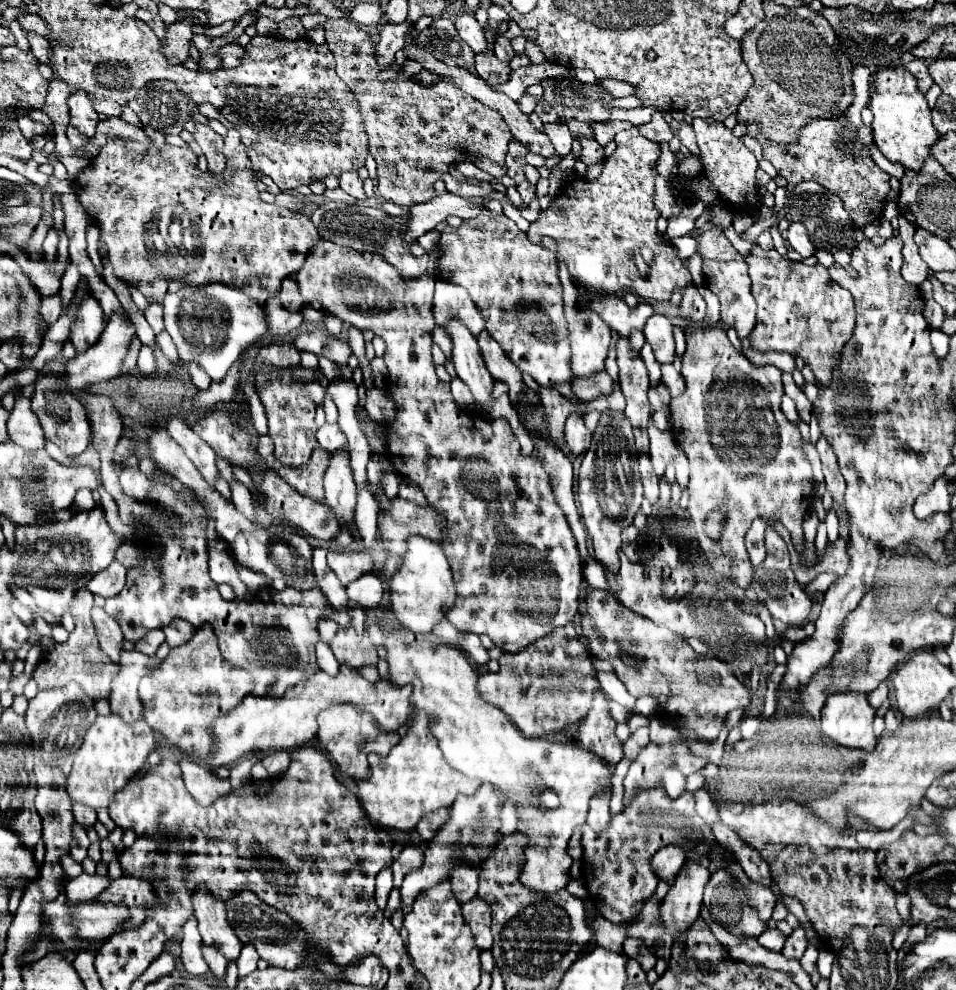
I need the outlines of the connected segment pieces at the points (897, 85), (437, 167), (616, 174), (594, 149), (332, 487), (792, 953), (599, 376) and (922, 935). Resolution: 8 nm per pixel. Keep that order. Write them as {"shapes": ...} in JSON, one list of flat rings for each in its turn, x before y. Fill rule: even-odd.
{"shapes":[[[880,69,876,77,878,93,870,99,870,109,874,113,872,119,872,135,876,147,884,153,886,159,902,163,906,169,920,171,924,161,932,155,932,143,938,141,940,133,936,131,930,107,926,97,918,91,916,79,906,69]],[[346,17,328,19,324,23,324,29,326,29,326,45,336,59,336,73,360,103,364,125,370,137,370,155,378,163,376,187,386,201,392,201,396,205,406,205,406,207,430,201,434,197,434,181,440,179,444,173,448,173,450,163,454,161,460,161,460,159,474,161,476,157,486,157,496,163,504,161,512,133,508,133,508,125,504,125,504,119,500,117,500,113,496,113,496,109,488,109,488,105,480,103,478,99,458,89,452,79,440,81,430,87,420,85,414,77,406,77,402,73,402,67,396,63,392,63,390,69,394,69,398,77,386,83,378,81,378,75,386,69,378,65,376,41,370,37,370,33,366,33,364,29,358,29,358,25]],[[628,133,628,147,634,145,636,167,632,167,634,161,628,153,628,161,626,157,622,161,614,161,614,157,606,159,600,177,594,181,588,181,586,177,580,179,578,173,570,173,550,207,540,211,538,221,530,225,526,235,536,245,542,245,544,237,554,239,558,255,562,255,576,285,598,293,634,293,640,299,668,301,674,287,684,289,692,279,682,267,682,261,676,257,674,245,656,227,660,213,652,197,658,175,656,163,660,157,660,145],[642,247,650,247,656,253,646,277,638,273,634,257,628,257,628,251]],[[578,135,576,141,582,145,582,161,586,165,592,165,592,163,600,163,604,159,604,147,592,139,592,137,584,137,584,135]],[[346,447,330,453,330,463,324,473,324,497,340,525,350,529,356,507,356,485,350,467,350,451]],[[796,927,796,929,786,937,782,955,788,957,788,959,800,959,806,947,808,947,808,941,806,941,806,937,804,937,804,929,802,929,802,927]],[[600,371,600,373,594,373,590,377,574,379,572,389,580,399,590,401,598,395,610,395,614,391,614,379,606,371]],[[916,923,916,925,912,925,912,929,908,933,908,939,906,939,906,943,902,947,904,947,904,951,910,951,916,941,924,941,924,939,926,939,926,925]]]}

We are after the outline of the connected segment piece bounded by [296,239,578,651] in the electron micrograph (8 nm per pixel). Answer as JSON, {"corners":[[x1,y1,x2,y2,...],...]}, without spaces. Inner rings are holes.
{"corners":[[320,239,310,249,302,269,296,273,300,293,308,303,320,303,322,308,336,313,348,325,372,329,386,343,384,363,388,367,390,393,396,403,396,421,390,427,396,439,388,441,388,455,392,457,390,461,394,463,396,473,416,483,424,491,428,503,446,515,448,535,442,547,456,575,454,581,458,589,456,603,446,613,448,621,460,631,490,635,496,647,502,645,506,651,518,651,532,643,532,637,536,639,536,631,532,635,532,627,538,625,538,637,542,637,570,621,572,615,576,615,576,601,562,599,558,601,558,611,550,613,524,611,520,607,522,597,518,595,494,595,494,545,502,541,528,543,544,553,550,565,550,559,578,559,576,539,572,537,572,529,568,529,564,511,552,497,548,473,544,473,544,467,536,461,534,453,528,457,520,453,520,443,512,435,508,421,488,419,464,411,454,401,448,383,436,377,430,353,430,331,434,329,434,281,436,279,432,275,424,273,422,277,405,282,398,270,381,255,354,251,326,239],[362,273,371,273,371,277,366,279,372,279,396,297,396,305,392,305,392,309,362,311,346,305,340,307,338,281,362,277]]}

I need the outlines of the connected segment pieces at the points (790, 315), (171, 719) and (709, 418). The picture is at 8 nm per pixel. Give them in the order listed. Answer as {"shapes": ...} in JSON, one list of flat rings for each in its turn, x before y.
{"shapes":[[[754,245,750,255,744,257,748,265,748,275,752,279,752,295,758,303,758,321,756,329,748,335,750,343,758,351,786,351,790,355,798,355,804,359,804,363,814,371,814,377,820,387,828,387,832,379,834,367,840,363,840,349,850,339,854,329,854,299,852,295,836,285,828,269,820,263,816,265,804,265,800,261,790,261,782,257,776,249,762,249,760,245]],[[190,639,180,647,172,647,168,657,141,680,139,694,144,707,144,719,158,735,166,737,168,743,184,753,204,757,204,753,212,749,212,735,208,735,212,721,216,721,216,717,222,717,224,713,230,713,242,701,242,697,252,691,252,685,252,675,246,669,232,667,218,651,214,639]],[[686,327,686,353,682,357,682,375,686,381,686,389,682,395,670,401,670,417,676,433,676,441,688,455,694,469,690,469,688,517,696,525,696,535,700,535,700,524,705,525,706,517,716,507,724,507,728,517,724,519,724,529,720,540,707,539,707,548,703,549,712,563,712,567,738,587,746,587,752,581,752,567,748,552,744,547,744,535,756,517,774,517,784,523,790,531,796,549,802,551,802,521,804,513,812,501,812,465,802,449,802,437,796,425,792,425,782,409,780,397,782,389,782,371,774,365,752,365,738,349,732,347,726,331,720,327]]]}

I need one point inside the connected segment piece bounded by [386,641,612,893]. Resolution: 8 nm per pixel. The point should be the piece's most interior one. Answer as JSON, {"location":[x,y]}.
{"location":[476,737]}

